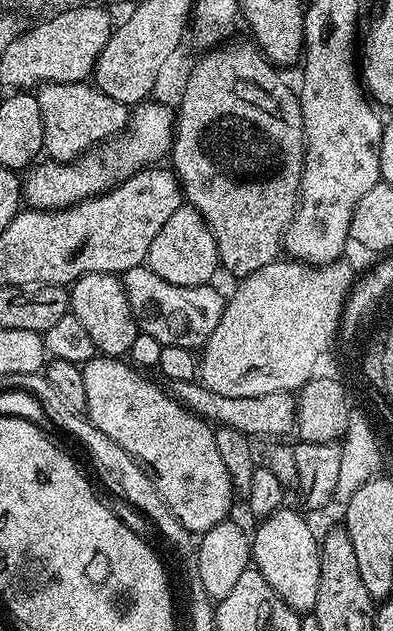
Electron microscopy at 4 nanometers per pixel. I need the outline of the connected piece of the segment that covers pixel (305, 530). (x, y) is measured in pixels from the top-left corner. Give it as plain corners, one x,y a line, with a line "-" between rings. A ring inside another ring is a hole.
285,505
280,510
275,511
272,515
267,515
265,519
259,520
256,535
251,536
252,544
252,563
255,570
262,573
262,577
266,577
266,581
270,581
270,589
274,589
274,593
278,593
278,597
282,597
282,601
286,601
286,605
290,605
290,609
294,609
298,613
315,612
316,602
318,601
318,577
320,576
320,543
318,535
312,532
312,527
299,515
296,511
291,511
291,506

